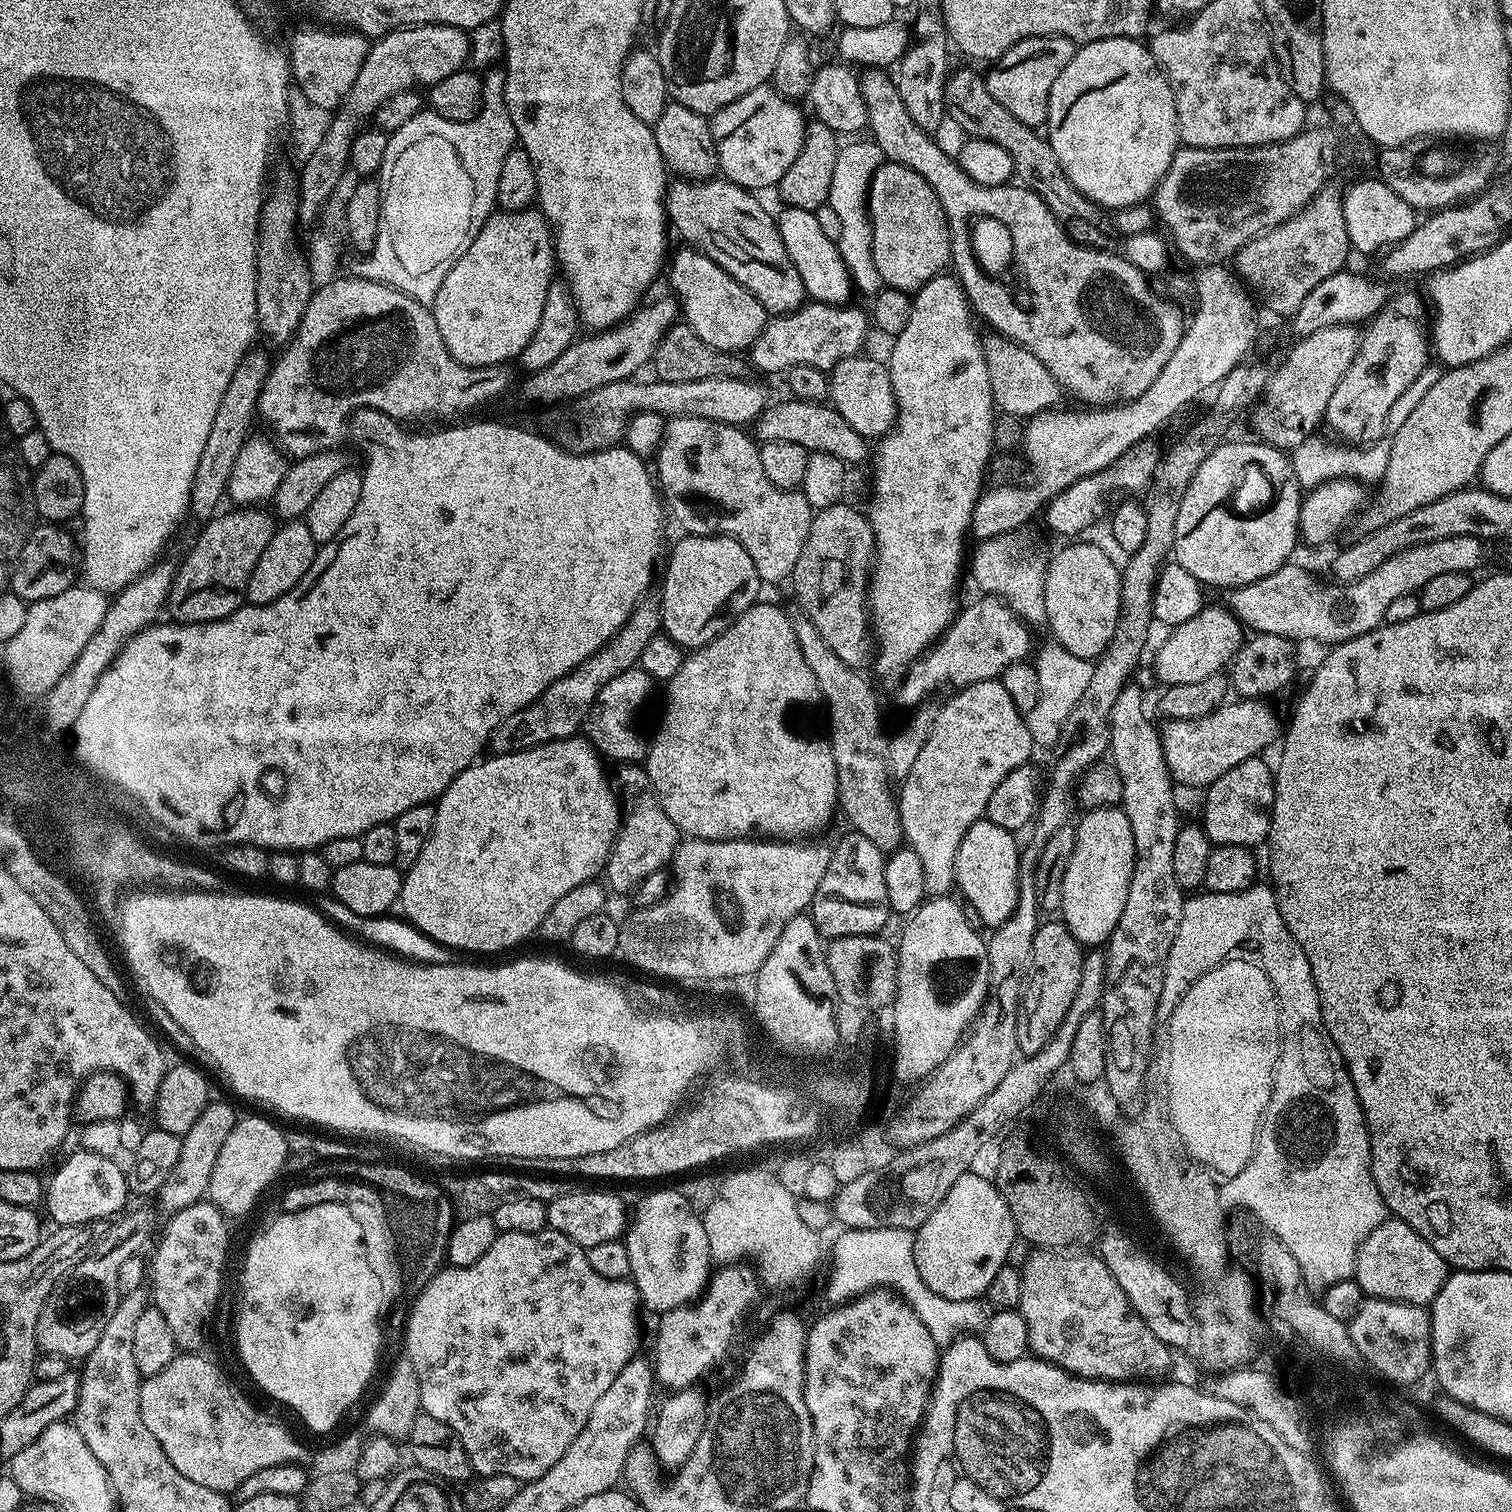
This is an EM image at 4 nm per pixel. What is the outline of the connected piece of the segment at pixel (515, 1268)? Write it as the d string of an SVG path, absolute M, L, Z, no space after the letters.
M545 1230L534 1234L518 1234L502 1232L497 1235L494 1246L474 1262L474 1266L454 1268L441 1267L427 1285L419 1289L419 1295L411 1301L410 1311L406 1317L406 1336L408 1332L408 1359L418 1374L421 1383L421 1409L423 1415L438 1418L438 1422L446 1422L454 1434L466 1446L466 1454L472 1463L473 1473L482 1476L509 1476L521 1482L537 1480L570 1450L570 1442L582 1434L582 1426L586 1426L586 1418L590 1418L590 1410L594 1410L598 1398L606 1394L606 1389L614 1383L614 1378L622 1374L622 1368L633 1360L640 1349L640 1312L642 1305L636 1285L631 1279L611 1280L602 1278L602 1274L590 1267L588 1253L579 1248L573 1240L566 1238L561 1232Z

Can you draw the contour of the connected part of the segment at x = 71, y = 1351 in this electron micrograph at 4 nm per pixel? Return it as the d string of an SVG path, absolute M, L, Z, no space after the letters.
M148 1208L125 1211L108 1226L99 1237L98 1246L69 1268L46 1298L36 1323L36 1347L41 1353L80 1362L94 1350L94 1346L98 1346L98 1338L102 1338L102 1330L106 1330L106 1322L110 1322L110 1314L114 1314L122 1295L118 1290L118 1270L122 1262L143 1253L148 1235L157 1231L156 1216Z

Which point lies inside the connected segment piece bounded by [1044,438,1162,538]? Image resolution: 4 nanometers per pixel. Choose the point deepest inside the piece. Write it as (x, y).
(1072, 511)

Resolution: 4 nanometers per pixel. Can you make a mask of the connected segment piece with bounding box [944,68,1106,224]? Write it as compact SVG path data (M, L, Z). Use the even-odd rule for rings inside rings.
M960 68L949 75L944 87L944 111L951 123L953 120L962 131L968 132L964 134L1002 146L1002 150L1006 150L1006 154L1010 154L1014 162L1015 179L1034 194L1040 195L1042 202L1059 221L1081 220L1084 224L1100 224L1103 220L1105 222L1106 216L1100 206L1085 198L1070 182L1070 178L1066 178L1058 162L1058 154L1054 154L1048 139L1037 129L1026 126L1026 122L1018 122L1018 118L1014 118L1014 114L1010 114L1010 110L1002 106L1002 102L997 102L994 94L990 94L981 73L979 76L972 68Z

